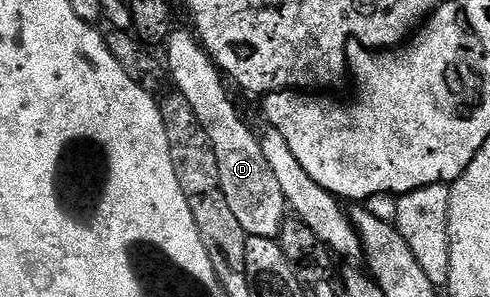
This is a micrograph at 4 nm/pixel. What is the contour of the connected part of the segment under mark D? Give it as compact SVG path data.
M179 29L169 32L162 50L166 69L180 91L180 97L191 107L193 118L207 135L209 152L215 168L218 169L219 188L227 209L245 236L258 236L268 240L277 238L288 209L284 194L274 178L265 154L262 153L259 138L246 127L230 103L222 85L223 78L219 68L191 32L186 33Z

